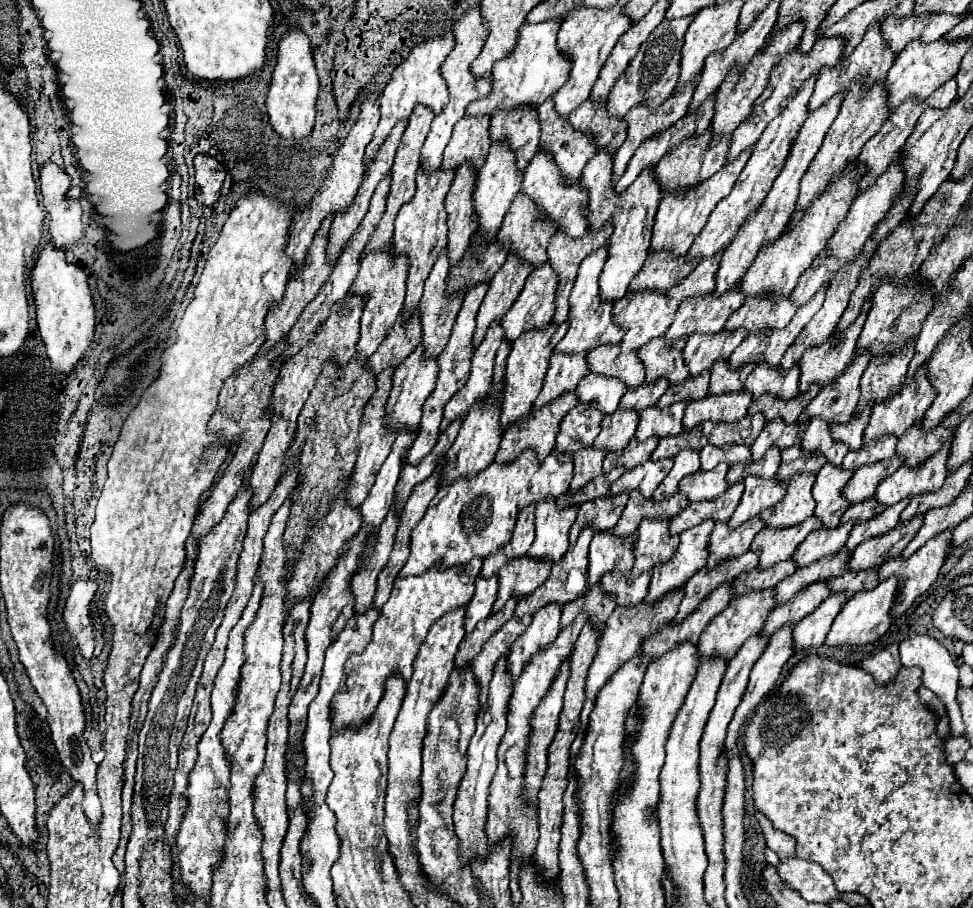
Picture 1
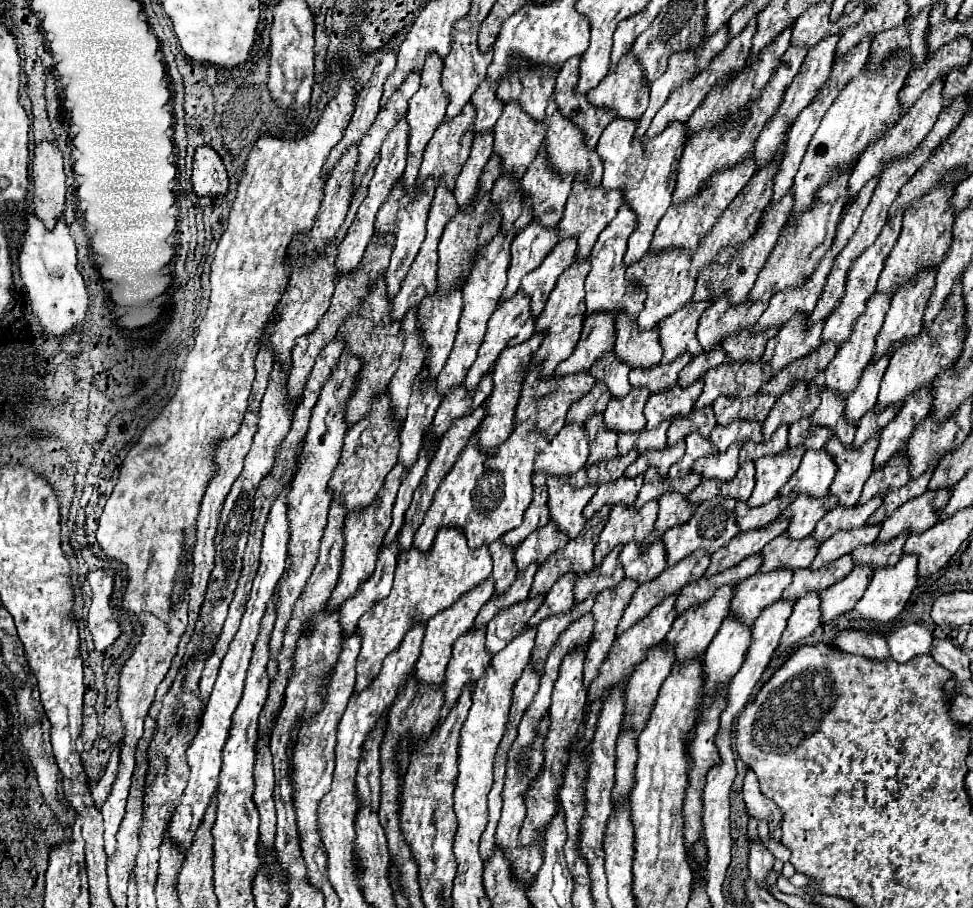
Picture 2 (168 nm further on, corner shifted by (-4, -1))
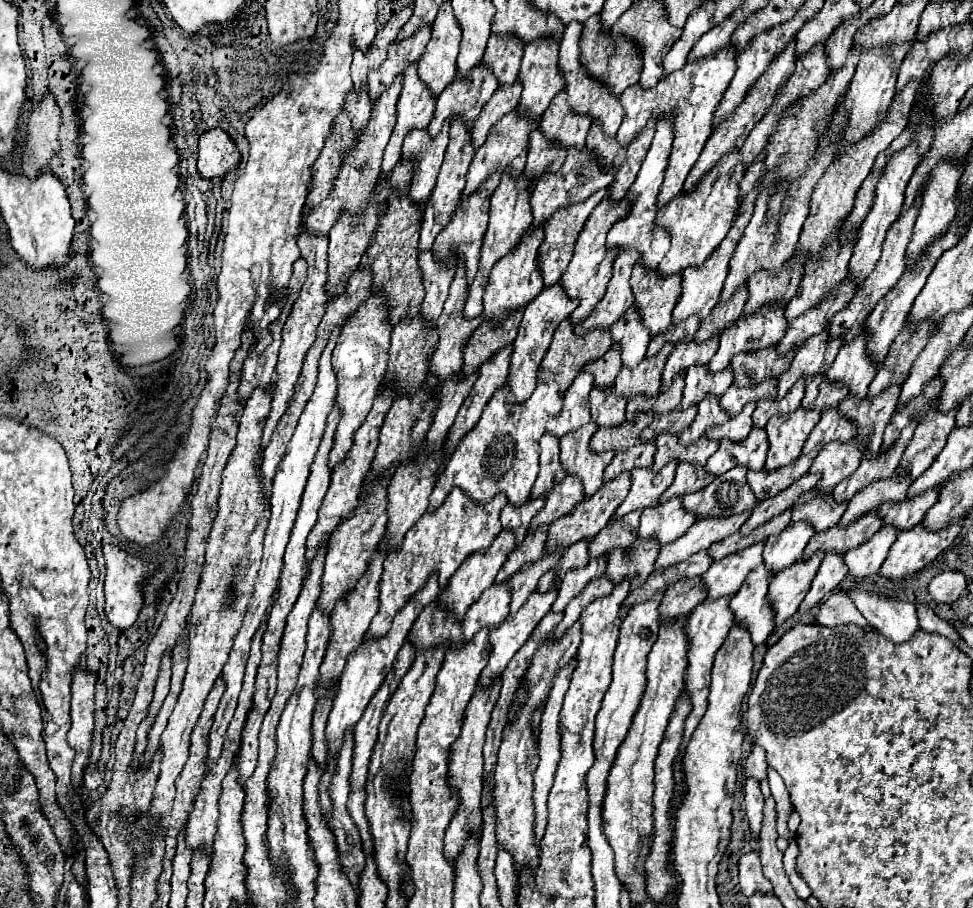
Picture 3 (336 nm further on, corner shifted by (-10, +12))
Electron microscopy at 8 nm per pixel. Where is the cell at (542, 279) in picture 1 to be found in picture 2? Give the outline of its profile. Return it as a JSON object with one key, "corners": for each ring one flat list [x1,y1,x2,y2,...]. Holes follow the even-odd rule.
{"corners":[[564,239,560,241,548,257,542,261,540,267,530,271,520,289,524,295,530,297,530,315,538,317,544,309,544,303,552,289,556,287,556,279,564,273,574,263,574,253,576,253,576,239]]}

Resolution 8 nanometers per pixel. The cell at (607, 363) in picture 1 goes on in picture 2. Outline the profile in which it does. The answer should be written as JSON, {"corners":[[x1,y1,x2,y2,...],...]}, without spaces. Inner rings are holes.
{"corners":[[624,313,616,317,616,345,614,355,620,361,626,361,630,369,650,369,658,365,662,357,662,347,658,343,658,331,640,333,636,321,628,319]]}

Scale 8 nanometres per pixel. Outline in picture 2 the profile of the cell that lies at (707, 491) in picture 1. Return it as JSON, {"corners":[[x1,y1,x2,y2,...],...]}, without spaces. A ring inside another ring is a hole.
{"corners":[[734,443,728,447,726,453,718,453,718,455,712,455,712,457,706,457,706,459,698,459,692,467,692,471,696,475,702,477,702,481,732,481,736,477,736,471,738,471,738,451,740,451,740,445]]}

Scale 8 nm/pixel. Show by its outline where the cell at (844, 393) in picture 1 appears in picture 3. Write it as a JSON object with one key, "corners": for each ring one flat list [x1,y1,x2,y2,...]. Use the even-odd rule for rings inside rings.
{"corners":[[918,192,918,200,914,202,912,208,908,208,906,212,902,212,902,216,898,216,898,220,890,226,890,232,886,232,886,240,882,246,882,256,878,260,878,264,874,266,874,272,870,276,866,276,866,280,862,282,862,288,856,288,854,298,850,300,850,304,846,308,842,308,842,312,838,312,838,316,834,316,834,320,830,320,830,336,842,336,844,342,850,342,856,334,858,328,862,326,862,322,866,320,866,316,874,310,874,306,878,304,878,300,882,300,886,296,886,292,898,282,898,278,904,272,904,258,906,258,906,248,912,236,912,228,920,210,920,202,922,202,922,194]]}

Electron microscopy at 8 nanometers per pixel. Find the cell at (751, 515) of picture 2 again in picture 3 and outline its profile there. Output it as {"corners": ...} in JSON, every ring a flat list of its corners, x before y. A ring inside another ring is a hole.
{"corners":[[814,448,814,452,802,454,798,456,798,460,794,460,794,464,788,464,786,468,778,468,774,472,768,472,766,468,762,470,748,470,748,484,752,488,752,492,756,494,756,498,762,502,768,496,778,494,782,488,788,488,792,482,796,482,802,474,808,472,814,456,820,450]]}

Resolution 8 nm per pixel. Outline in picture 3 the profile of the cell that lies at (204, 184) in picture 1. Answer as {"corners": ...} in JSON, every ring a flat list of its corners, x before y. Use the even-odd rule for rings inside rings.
{"corners":[[220,128,208,130,198,140,198,174,206,180,224,176,240,162,234,140]]}

